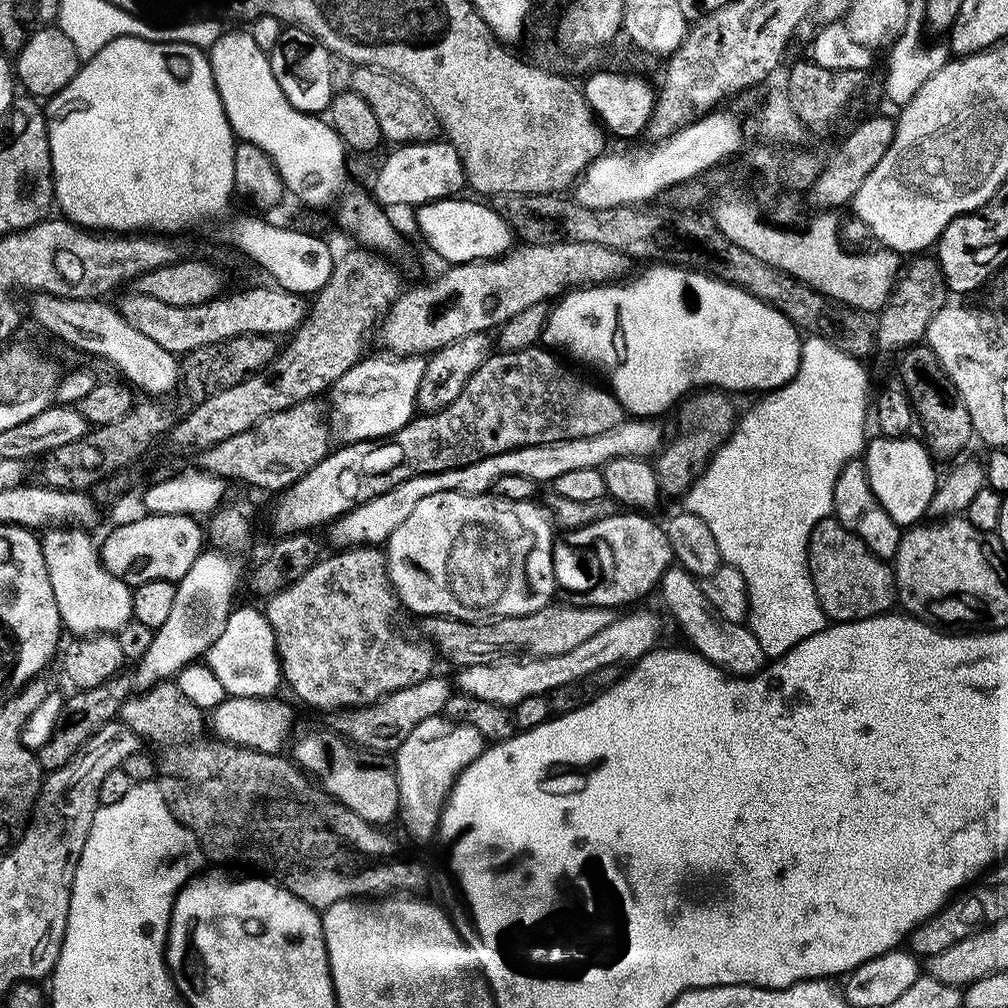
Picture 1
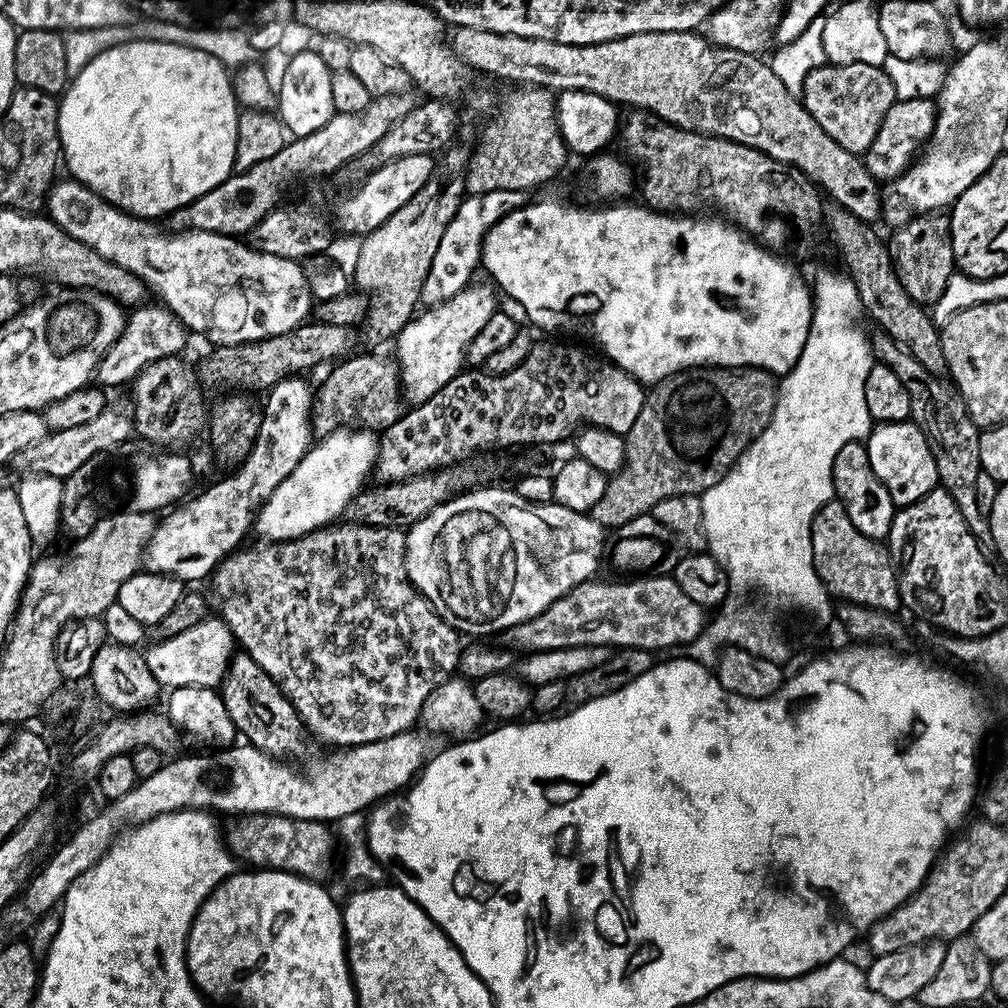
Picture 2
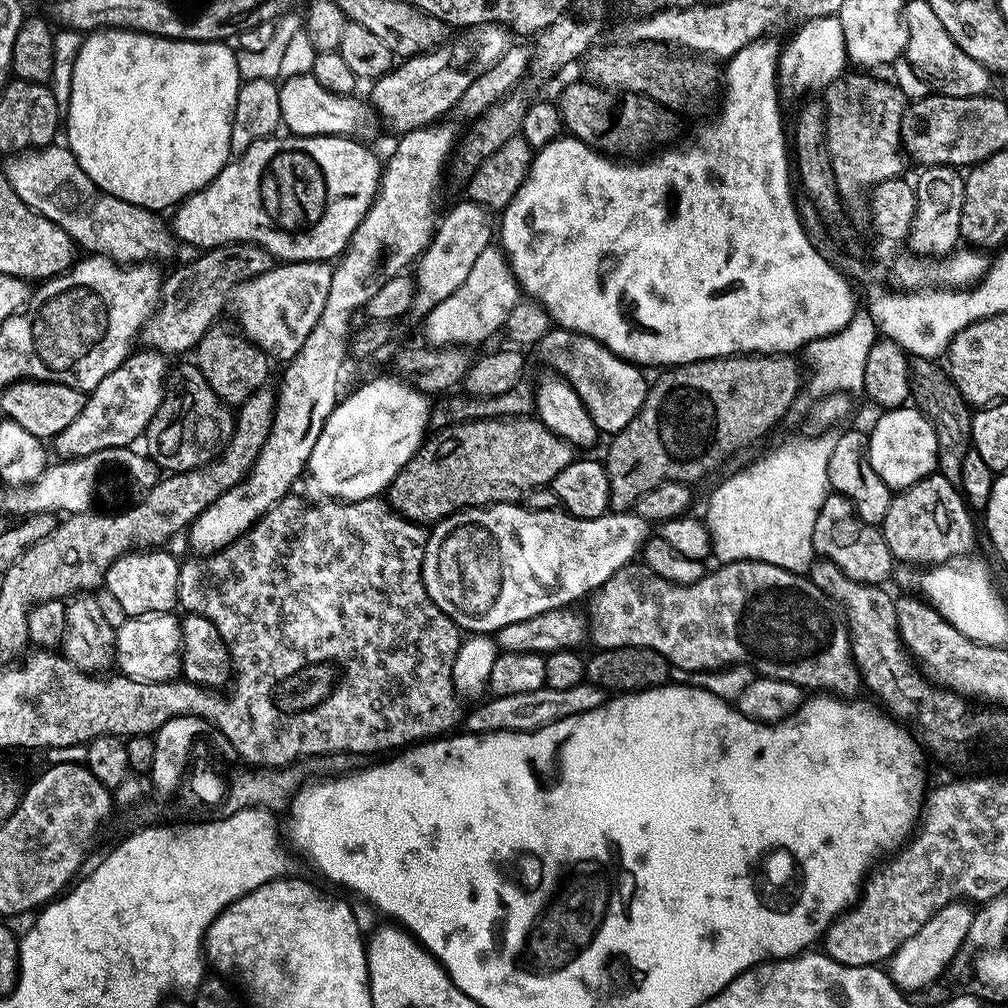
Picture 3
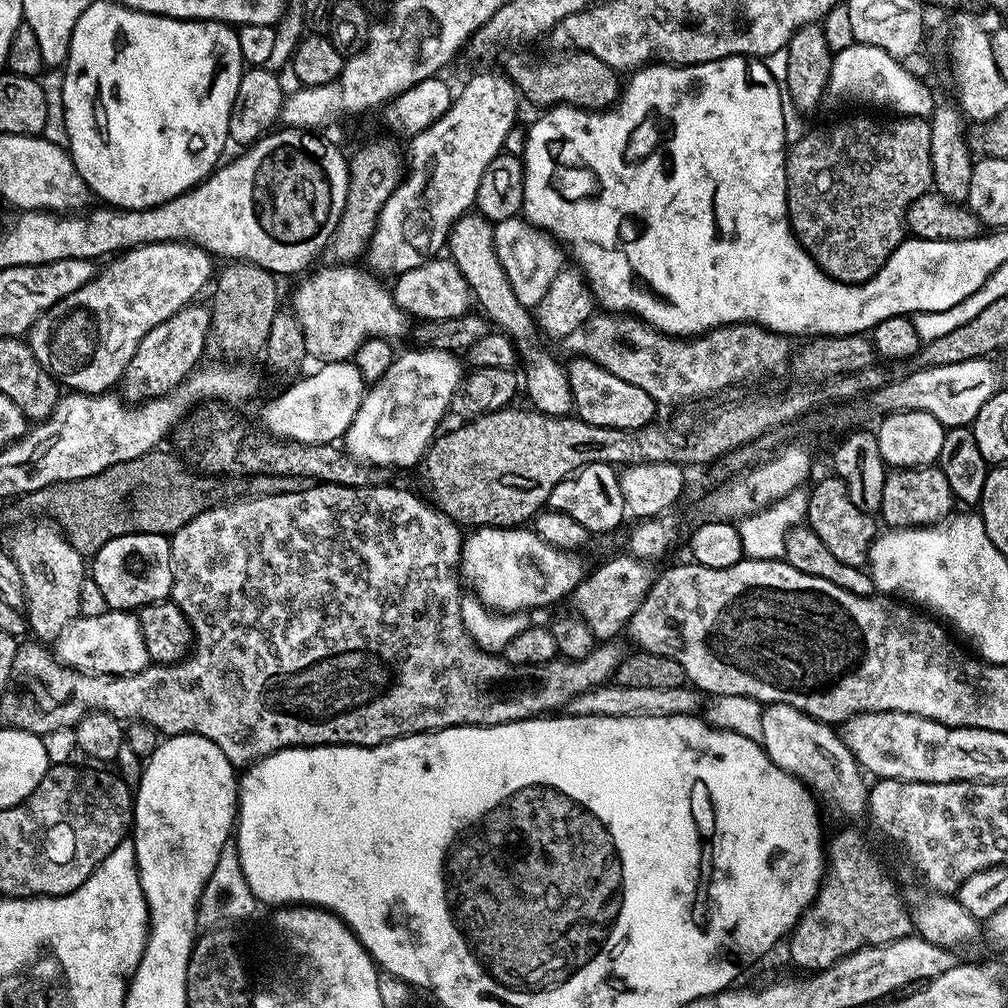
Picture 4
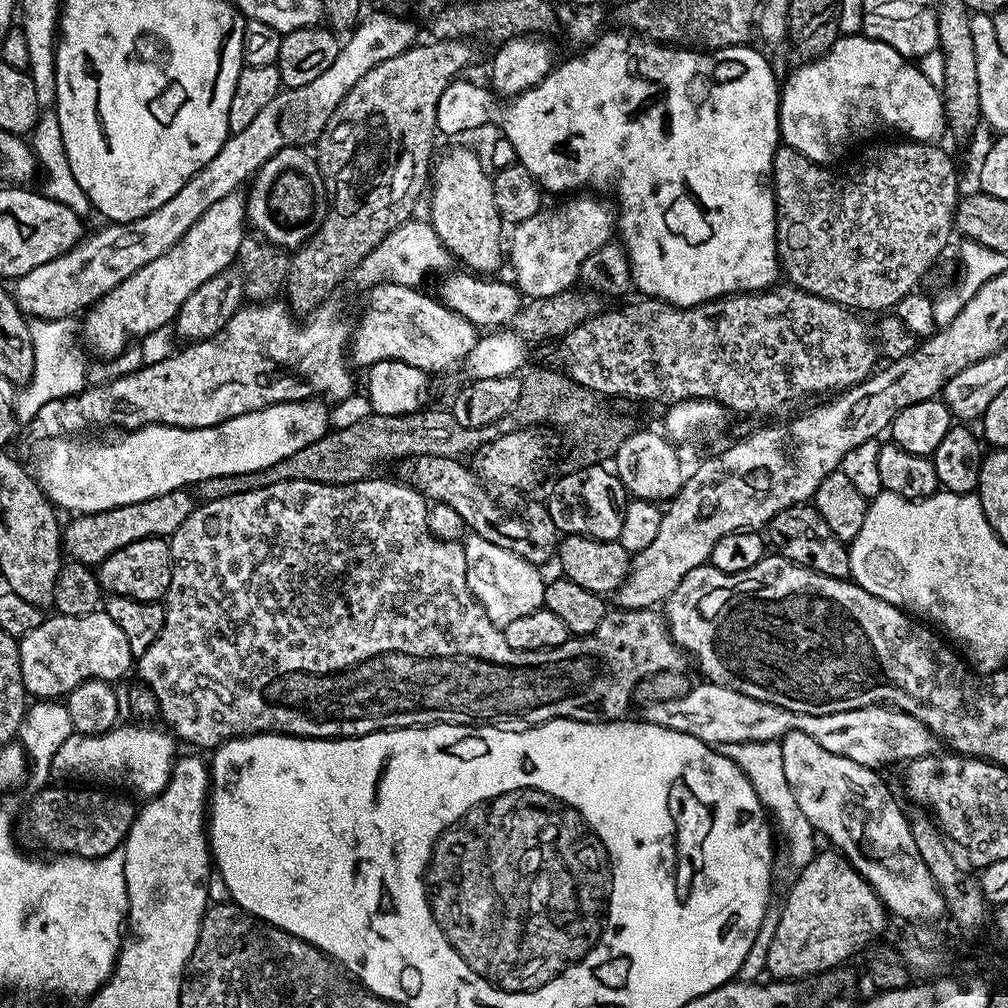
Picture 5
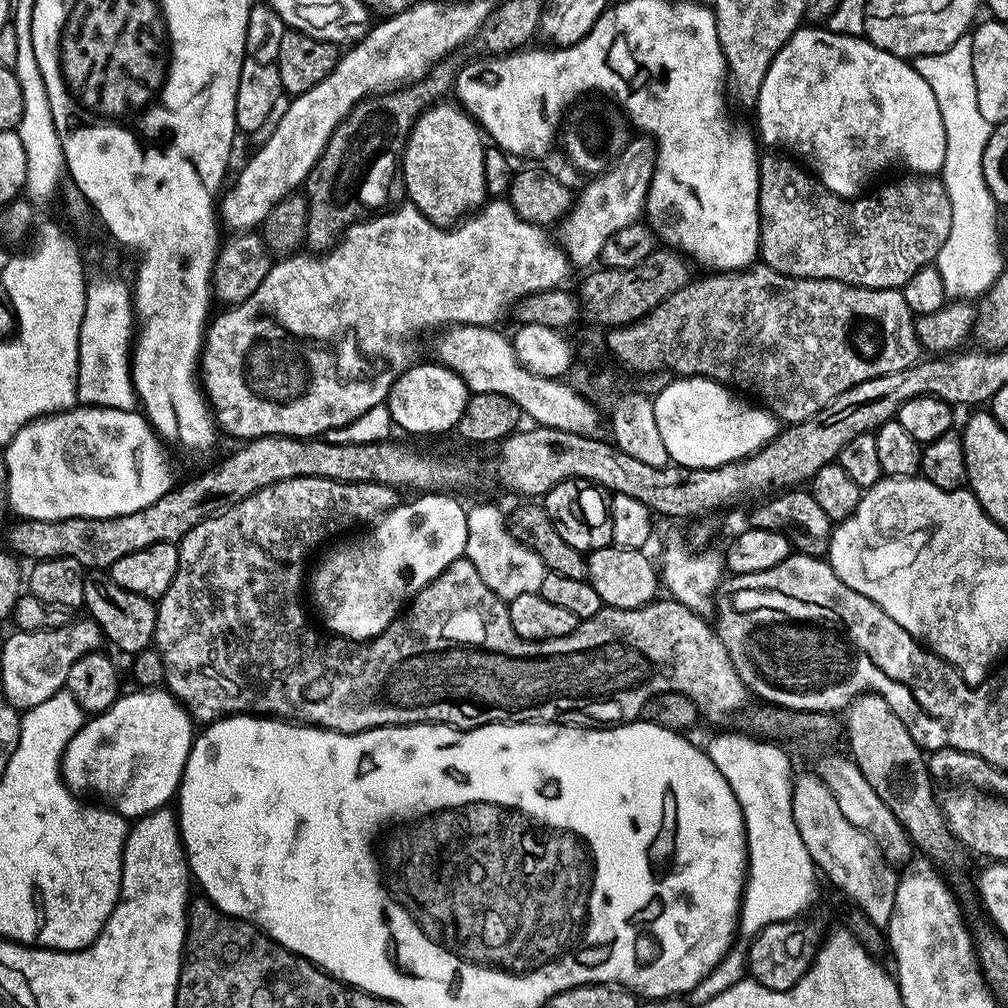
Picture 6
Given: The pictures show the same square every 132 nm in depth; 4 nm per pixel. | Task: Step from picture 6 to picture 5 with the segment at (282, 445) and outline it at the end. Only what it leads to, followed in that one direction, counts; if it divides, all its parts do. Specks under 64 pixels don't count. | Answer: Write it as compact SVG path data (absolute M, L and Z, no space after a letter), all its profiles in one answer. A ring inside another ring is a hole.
M183 488L172 493L162 494L158 498L150 498L146 502L134 502L130 506L118 506L101 512L85 512L71 517L72 520L63 525L62 548L68 552L78 564L99 566L114 550L122 550L122 546L130 546L130 542L145 540L151 536L170 538L190 518L194 507L194 496Z

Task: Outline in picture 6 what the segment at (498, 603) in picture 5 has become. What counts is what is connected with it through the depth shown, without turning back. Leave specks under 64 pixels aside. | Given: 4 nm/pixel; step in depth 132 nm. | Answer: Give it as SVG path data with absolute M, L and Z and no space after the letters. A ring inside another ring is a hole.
M476 504L469 507L467 513L466 546L462 552L474 570L478 570L482 582L486 582L486 586L505 602L518 598L518 594L539 592L546 571L542 558L514 535L506 512L504 516L496 504Z

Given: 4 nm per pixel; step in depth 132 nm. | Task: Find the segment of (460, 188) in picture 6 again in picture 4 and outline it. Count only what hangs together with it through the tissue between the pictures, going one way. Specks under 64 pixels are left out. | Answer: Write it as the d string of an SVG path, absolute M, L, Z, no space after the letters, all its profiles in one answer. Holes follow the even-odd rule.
M465 214L457 220L456 225L448 233L446 245L447 255L462 270L462 278L470 286L472 295L477 305L481 304L483 315L499 331L506 336L511 336L519 355L528 365L522 371L522 388L528 391L527 403L537 412L544 412L548 416L569 415L573 411L572 391L568 374L563 363L559 364L550 353L539 348L532 341L532 335L537 335L535 315L522 302L518 302L518 294L510 286L510 278L506 278L506 270L502 270L502 262L494 246L494 225L485 216L479 214Z

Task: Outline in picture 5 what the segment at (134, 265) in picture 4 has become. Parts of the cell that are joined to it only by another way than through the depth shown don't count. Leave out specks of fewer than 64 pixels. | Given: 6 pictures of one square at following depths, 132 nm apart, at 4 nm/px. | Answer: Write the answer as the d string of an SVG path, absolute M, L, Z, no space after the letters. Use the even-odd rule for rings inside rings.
M239 191L226 194L219 202L214 202L182 238L162 258L154 258L154 262L146 262L142 270L136 270L126 282L114 286L114 290L107 292L101 300L97 300L91 308L83 313L84 332L82 328L82 340L89 349L93 348L100 358L111 358L119 355L127 348L132 339L131 336L144 336L147 332L156 332L159 328L164 328L173 323L179 312L179 307L185 302L194 290L198 289L202 283L207 282L220 271L231 269L237 263L236 255L238 246L242 246L246 235L246 200Z

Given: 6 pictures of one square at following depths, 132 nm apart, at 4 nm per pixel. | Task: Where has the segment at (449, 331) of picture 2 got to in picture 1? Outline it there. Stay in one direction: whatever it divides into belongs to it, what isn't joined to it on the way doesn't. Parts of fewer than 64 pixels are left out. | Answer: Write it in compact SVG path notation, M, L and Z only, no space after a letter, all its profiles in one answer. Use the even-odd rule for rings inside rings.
M392 354L383 355L361 359L346 370L330 389L330 420L335 427L337 424L344 428L345 441L379 442L402 430L402 426L406 426L417 415L416 395L423 376L421 361L416 358L397 358Z

